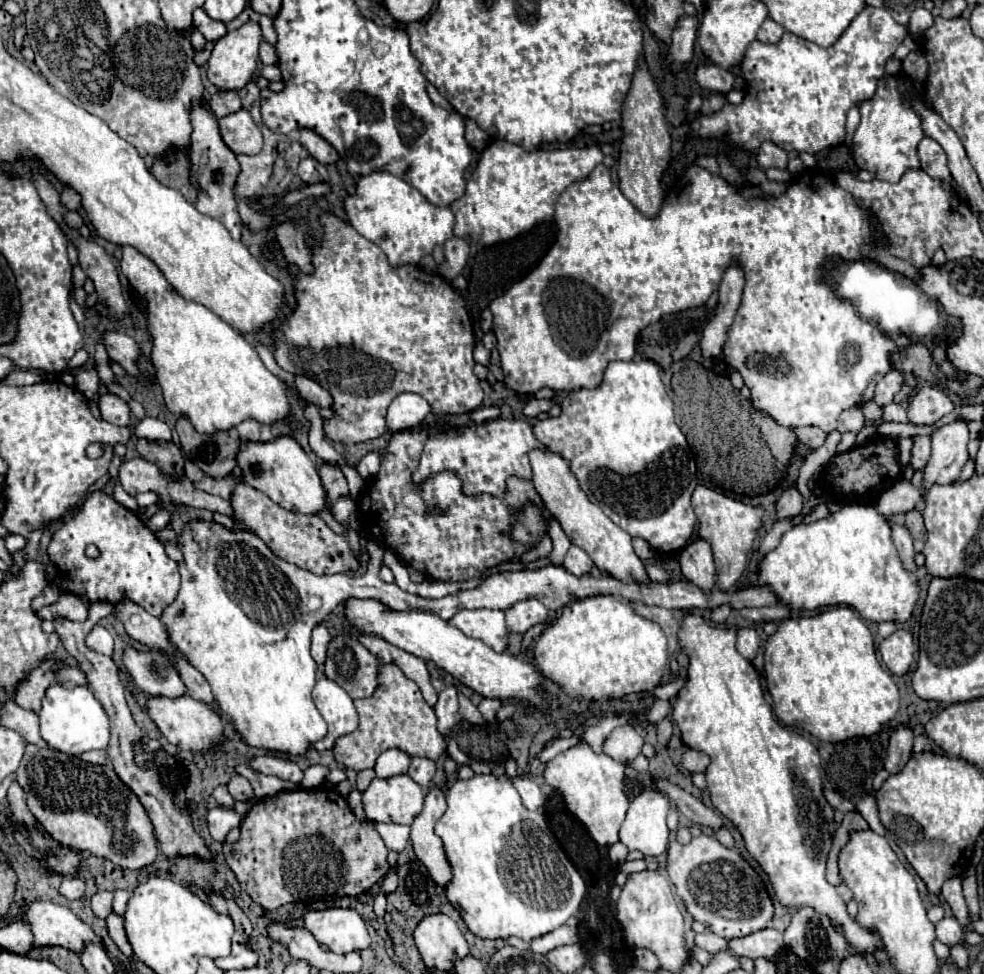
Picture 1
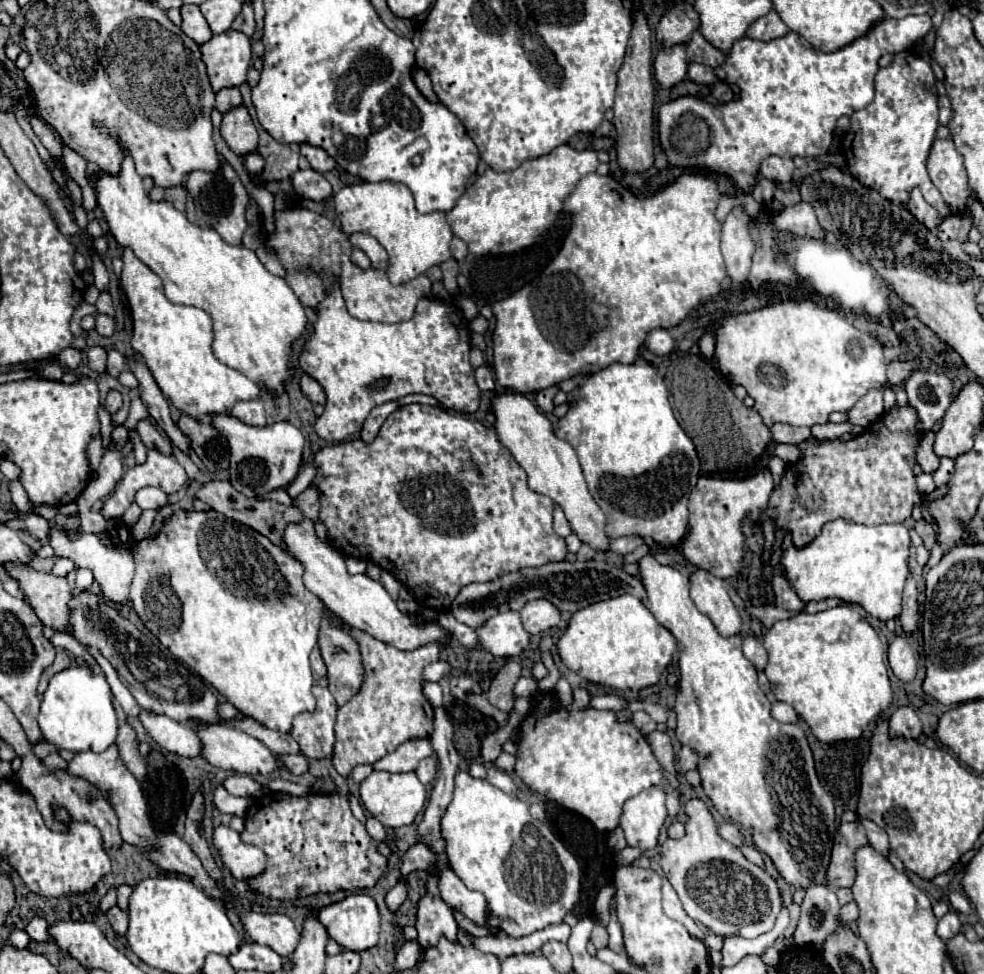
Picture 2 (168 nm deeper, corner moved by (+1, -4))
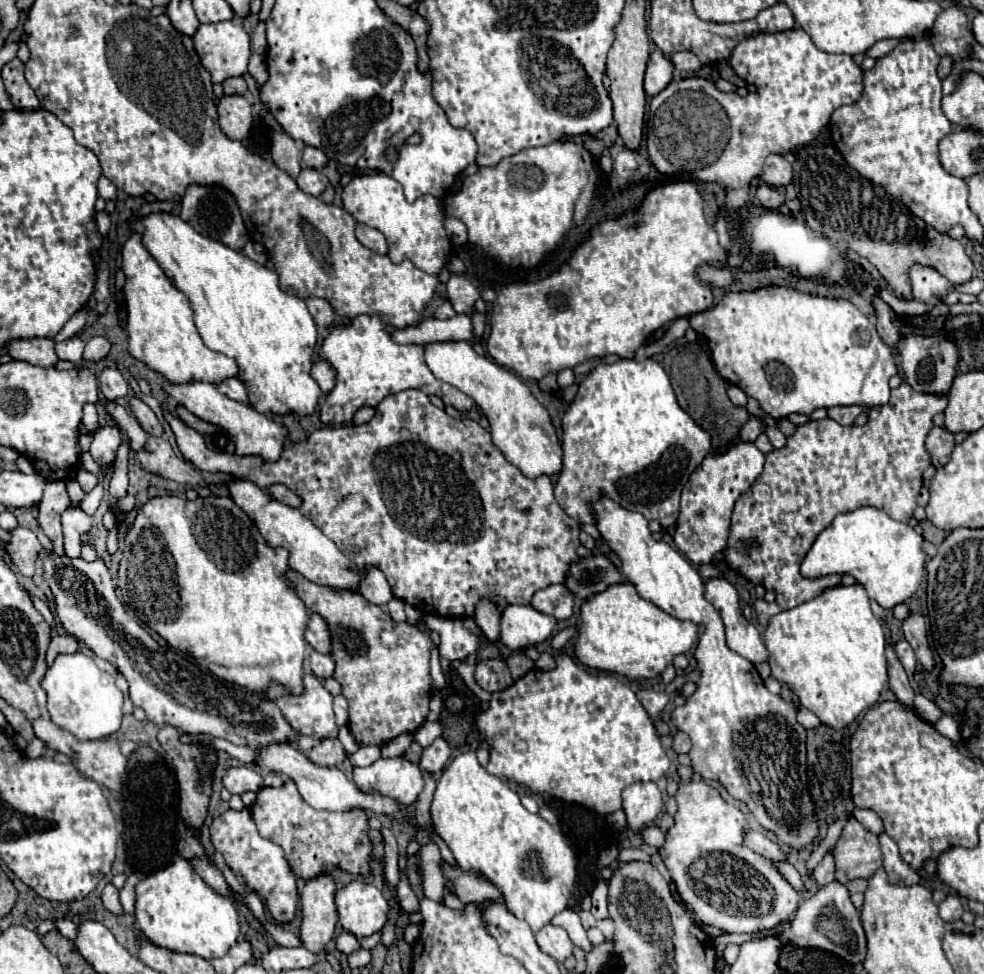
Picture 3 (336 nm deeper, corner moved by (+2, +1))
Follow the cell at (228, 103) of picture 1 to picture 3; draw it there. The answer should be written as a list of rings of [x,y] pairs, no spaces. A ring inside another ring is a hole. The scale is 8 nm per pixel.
[[[242,76],[238,78],[228,78],[222,82],[224,86],[224,94],[226,96],[232,96],[232,94],[244,94],[246,92],[246,80]]]

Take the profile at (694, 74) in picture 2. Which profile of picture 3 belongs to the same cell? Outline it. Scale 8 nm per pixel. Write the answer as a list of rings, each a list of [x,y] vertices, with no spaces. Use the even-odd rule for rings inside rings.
[[[674,52],[670,60],[676,70],[686,70],[686,72],[694,72],[702,66],[702,62],[692,52]]]

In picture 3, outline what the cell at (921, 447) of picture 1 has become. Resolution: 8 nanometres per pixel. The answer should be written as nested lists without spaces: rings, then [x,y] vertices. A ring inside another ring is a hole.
[[[934,426],[926,438],[926,448],[928,452],[932,454],[932,464],[938,468],[938,466],[944,466],[944,462],[950,460],[950,454],[954,450],[954,434],[944,430],[944,428],[938,428]]]

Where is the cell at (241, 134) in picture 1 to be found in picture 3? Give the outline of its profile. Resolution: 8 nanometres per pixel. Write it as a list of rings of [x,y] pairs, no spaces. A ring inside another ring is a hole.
[[[222,96],[218,102],[220,126],[228,138],[244,140],[252,128],[252,110],[244,96]]]

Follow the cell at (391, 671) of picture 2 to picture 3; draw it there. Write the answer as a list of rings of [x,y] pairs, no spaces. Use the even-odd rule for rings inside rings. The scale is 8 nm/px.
[[[288,570],[286,578],[308,610],[320,614],[328,624],[332,658],[336,662],[334,680],[338,680],[342,696],[348,700],[348,728],[356,742],[366,746],[382,746],[402,732],[414,732],[426,720],[432,696],[432,638],[416,626],[394,622],[388,612],[376,604],[370,604],[360,592],[314,584],[302,574],[296,574],[296,570]],[[383,631],[394,632],[398,636],[398,646],[384,646],[380,640]]]

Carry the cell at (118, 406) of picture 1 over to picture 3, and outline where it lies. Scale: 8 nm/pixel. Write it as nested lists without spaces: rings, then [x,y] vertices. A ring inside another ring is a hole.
[[[116,368],[102,370],[98,384],[100,384],[100,390],[106,400],[118,400],[118,398],[126,396],[126,392],[128,392],[128,384],[126,384],[124,376],[120,374],[120,370],[116,370]]]

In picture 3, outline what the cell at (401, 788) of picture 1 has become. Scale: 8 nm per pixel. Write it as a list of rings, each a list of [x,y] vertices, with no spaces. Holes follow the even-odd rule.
[[[378,758],[366,768],[354,768],[354,782],[362,790],[396,798],[404,806],[414,804],[424,788],[418,764],[406,758]]]

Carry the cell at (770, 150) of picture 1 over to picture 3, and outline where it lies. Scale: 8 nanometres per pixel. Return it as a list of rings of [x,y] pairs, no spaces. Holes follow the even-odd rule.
[[[770,154],[764,162],[764,172],[762,172],[762,180],[774,188],[782,188],[788,186],[792,182],[792,166],[790,162],[780,156],[780,154]]]

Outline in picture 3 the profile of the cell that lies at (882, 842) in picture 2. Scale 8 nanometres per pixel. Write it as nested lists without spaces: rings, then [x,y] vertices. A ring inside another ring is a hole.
[[[880,834],[880,848],[884,854],[884,870],[888,874],[888,882],[896,886],[914,886],[920,882],[918,872],[900,858],[898,846],[888,834]]]

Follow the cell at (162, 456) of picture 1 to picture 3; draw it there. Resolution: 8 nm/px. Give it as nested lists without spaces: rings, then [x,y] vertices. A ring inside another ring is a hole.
[[[132,398],[132,400],[130,400],[130,410],[134,412],[134,416],[138,418],[140,426],[142,426],[148,434],[152,434],[152,436],[162,436],[162,424],[158,422],[156,414],[154,414],[140,398]]]

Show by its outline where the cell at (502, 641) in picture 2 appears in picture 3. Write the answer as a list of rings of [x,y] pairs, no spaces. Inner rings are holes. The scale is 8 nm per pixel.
[[[508,606],[502,612],[500,640],[512,650],[524,650],[552,636],[558,620],[532,606]]]

